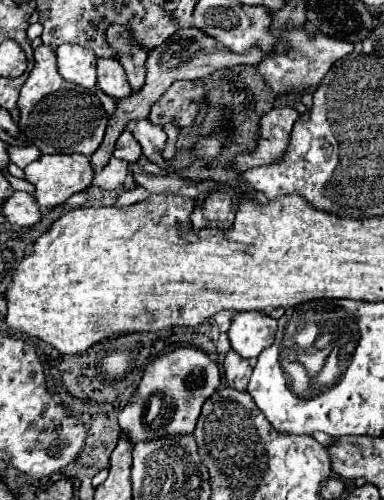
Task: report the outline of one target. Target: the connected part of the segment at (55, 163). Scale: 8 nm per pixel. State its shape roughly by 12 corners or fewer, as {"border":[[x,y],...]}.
{"border":[[43,155],[25,167],[41,207],[93,181],[85,155]]}

